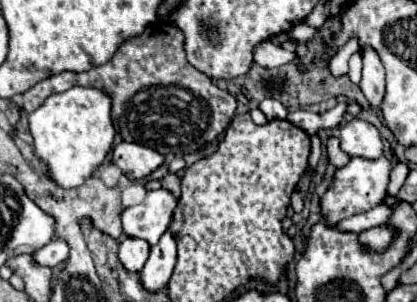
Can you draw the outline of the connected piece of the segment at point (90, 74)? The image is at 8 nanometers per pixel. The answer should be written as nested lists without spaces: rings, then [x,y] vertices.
[[[154,22],[140,36],[124,42],[104,66],[86,72],[54,74],[22,94],[22,110],[34,112],[50,94],[72,86],[102,90],[112,98],[112,122],[126,142],[148,146],[160,154],[188,154],[220,136],[234,116],[236,100],[196,70],[184,52],[184,34],[172,22]]]

